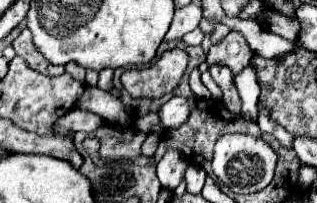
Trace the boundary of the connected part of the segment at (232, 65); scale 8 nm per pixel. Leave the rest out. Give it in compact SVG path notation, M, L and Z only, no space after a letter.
M231 31L219 45L211 45L207 65L225 65L234 75L239 74L251 60L251 49L241 33Z

